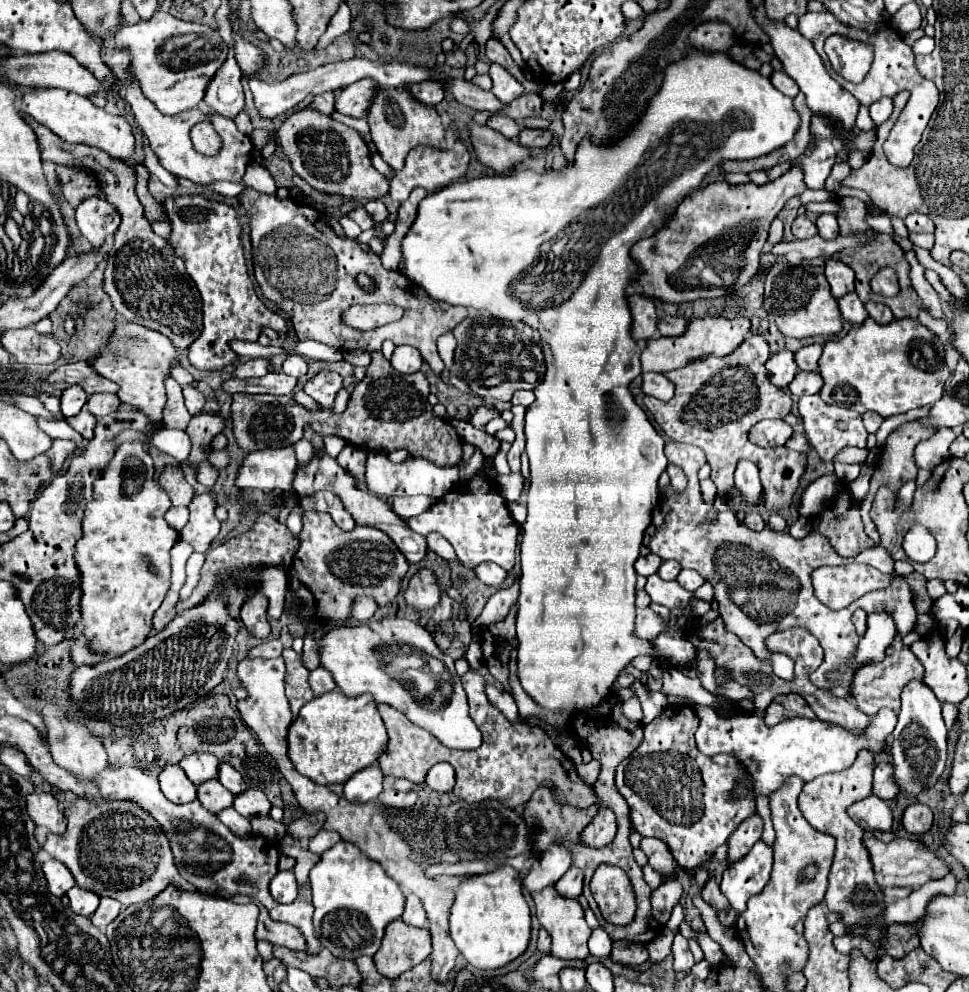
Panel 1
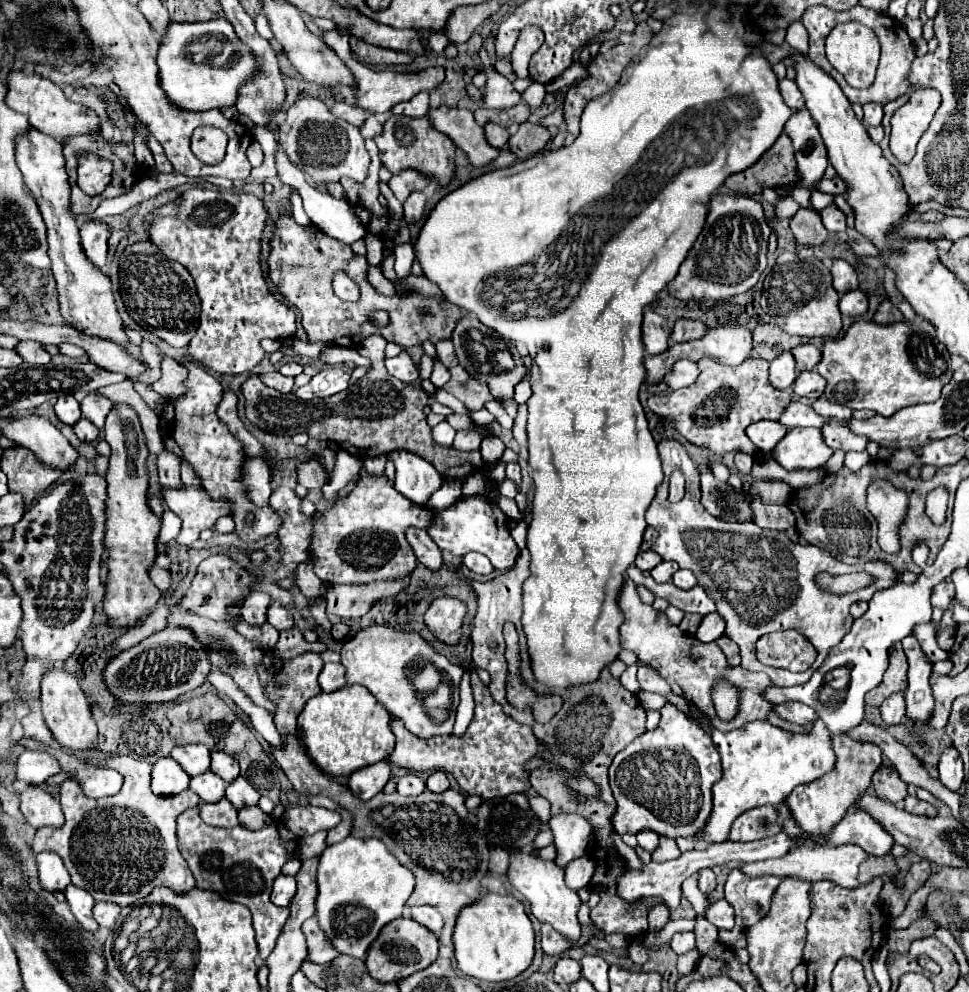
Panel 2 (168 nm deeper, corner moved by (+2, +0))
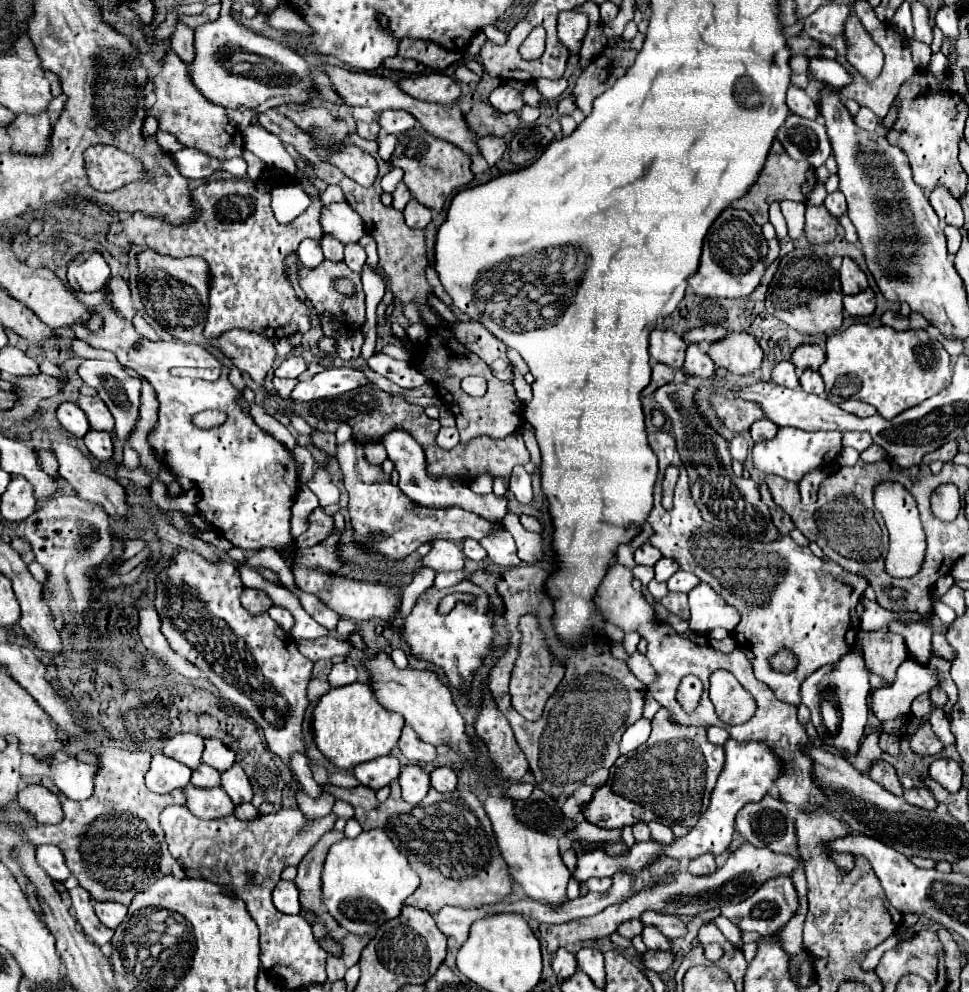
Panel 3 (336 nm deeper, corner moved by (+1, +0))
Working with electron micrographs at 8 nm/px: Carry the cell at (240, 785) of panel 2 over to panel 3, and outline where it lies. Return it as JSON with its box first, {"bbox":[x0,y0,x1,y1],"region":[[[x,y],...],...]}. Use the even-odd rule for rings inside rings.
{"bbox":[222,762,252,804],"region":[[[234,762],[232,768],[228,768],[222,774],[222,788],[226,790],[226,794],[232,798],[234,804],[244,804],[252,800],[252,786],[248,782],[248,776],[244,774],[242,766],[238,762]]]}

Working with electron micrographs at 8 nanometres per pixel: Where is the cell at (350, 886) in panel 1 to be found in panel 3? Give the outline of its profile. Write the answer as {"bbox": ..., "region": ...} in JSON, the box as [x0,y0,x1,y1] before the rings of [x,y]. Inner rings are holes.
{"bbox":[322,828,420,934],"region":[[[380,828],[362,832],[356,838],[336,842],[322,870],[322,902],[328,912],[352,934],[374,934],[384,922],[396,918],[404,900],[418,888],[420,878],[410,868],[388,834]]]}

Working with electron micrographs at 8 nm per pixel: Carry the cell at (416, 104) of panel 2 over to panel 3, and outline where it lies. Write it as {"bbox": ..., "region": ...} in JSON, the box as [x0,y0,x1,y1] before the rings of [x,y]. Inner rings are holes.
{"bbox":[378,110,416,134],"region":[[[386,110],[386,112],[380,112],[378,124],[388,134],[400,134],[414,128],[416,120],[412,118],[412,114],[406,114],[404,110]]]}

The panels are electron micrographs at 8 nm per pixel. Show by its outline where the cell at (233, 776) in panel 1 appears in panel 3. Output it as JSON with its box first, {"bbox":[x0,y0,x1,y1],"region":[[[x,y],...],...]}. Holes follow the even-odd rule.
{"bbox":[202,738,234,772],"region":[[[206,738],[204,740],[204,754],[202,754],[202,762],[216,768],[218,772],[226,772],[232,764],[234,764],[234,752],[224,746],[220,740],[216,738]]]}

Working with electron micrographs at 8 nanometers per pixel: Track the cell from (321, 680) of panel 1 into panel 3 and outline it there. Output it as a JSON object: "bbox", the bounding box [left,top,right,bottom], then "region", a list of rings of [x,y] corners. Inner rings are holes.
{"bbox":[330,662,358,688],"region":[[[346,662],[334,664],[332,672],[330,672],[330,686],[338,688],[344,684],[352,684],[352,682],[356,682],[356,678],[358,678],[358,670],[354,666],[350,666]]]}

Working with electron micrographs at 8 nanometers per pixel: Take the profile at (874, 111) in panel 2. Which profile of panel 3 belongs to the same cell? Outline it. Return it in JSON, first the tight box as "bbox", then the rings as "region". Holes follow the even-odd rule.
{"bbox":[854,108,878,132],"region":[[[860,108],[860,112],[854,116],[854,124],[868,130],[868,132],[872,132],[878,126],[878,116],[868,108]]]}

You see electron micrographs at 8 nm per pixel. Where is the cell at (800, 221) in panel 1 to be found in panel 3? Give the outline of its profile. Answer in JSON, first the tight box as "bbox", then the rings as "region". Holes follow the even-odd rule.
{"bbox":[806,204,838,244],"region":[[[824,204],[806,206],[806,238],[810,244],[826,244],[834,240],[838,218],[832,218]]]}

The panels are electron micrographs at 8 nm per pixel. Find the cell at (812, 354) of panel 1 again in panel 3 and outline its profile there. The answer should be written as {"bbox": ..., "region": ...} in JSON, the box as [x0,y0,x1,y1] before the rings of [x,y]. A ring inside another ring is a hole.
{"bbox":[792,344,824,370],"region":[[[804,344],[804,346],[798,346],[792,354],[792,364],[798,368],[798,370],[818,370],[820,364],[824,362],[824,350],[818,346],[818,344]]]}

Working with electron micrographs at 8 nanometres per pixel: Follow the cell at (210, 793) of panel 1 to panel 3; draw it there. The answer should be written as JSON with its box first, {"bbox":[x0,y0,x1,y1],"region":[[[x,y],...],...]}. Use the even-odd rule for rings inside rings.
{"bbox":[192,764,220,788],"region":[[[200,764],[196,770],[192,770],[192,784],[200,788],[220,786],[220,772],[208,764]]]}

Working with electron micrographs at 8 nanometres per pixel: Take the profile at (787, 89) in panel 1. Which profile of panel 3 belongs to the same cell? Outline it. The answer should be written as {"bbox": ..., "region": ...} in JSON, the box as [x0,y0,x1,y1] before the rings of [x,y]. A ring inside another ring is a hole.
{"bbox":[788,86,818,120],"region":[[[798,86],[788,88],[788,108],[790,108],[792,114],[802,116],[802,118],[810,118],[810,120],[818,118],[816,102],[812,98],[808,98],[806,92]]]}

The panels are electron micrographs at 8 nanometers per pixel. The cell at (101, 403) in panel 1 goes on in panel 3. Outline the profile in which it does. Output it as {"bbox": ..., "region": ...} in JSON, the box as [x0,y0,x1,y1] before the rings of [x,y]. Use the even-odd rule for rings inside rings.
{"bbox":[76,396,114,432],"region":[[[80,396],[76,404],[84,410],[92,430],[102,430],[102,432],[114,430],[114,418],[100,396]]]}

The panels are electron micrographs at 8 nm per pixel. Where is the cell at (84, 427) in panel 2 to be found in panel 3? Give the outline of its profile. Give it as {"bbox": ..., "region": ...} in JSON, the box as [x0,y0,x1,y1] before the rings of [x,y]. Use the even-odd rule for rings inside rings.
{"bbox":[84,430,114,462],"region":[[[90,430],[86,436],[84,436],[84,444],[86,448],[90,450],[90,454],[102,462],[108,462],[114,454],[114,446],[112,446],[112,438],[108,432],[96,432],[96,430]]]}

